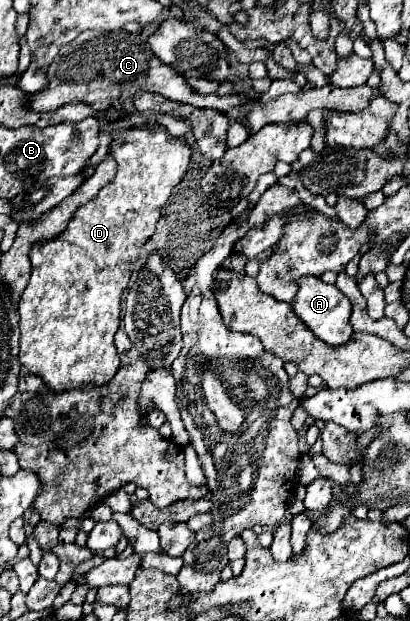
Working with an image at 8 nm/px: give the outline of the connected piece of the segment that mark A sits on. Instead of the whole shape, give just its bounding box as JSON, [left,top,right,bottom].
[292,277,352,345]

